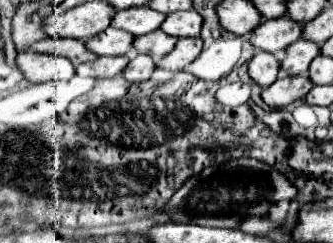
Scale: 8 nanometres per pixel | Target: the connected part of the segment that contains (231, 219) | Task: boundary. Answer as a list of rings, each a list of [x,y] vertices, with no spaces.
[[[241,157],[241,159],[231,159],[221,165],[211,165],[205,167],[199,175],[189,177],[177,193],[169,199],[169,203],[163,207],[163,215],[169,217],[171,223],[191,223],[191,225],[201,225],[201,227],[239,227],[245,217],[263,217],[269,213],[269,207],[279,201],[293,201],[299,195],[299,189],[281,173],[273,171],[271,165],[257,161],[253,157]]]

